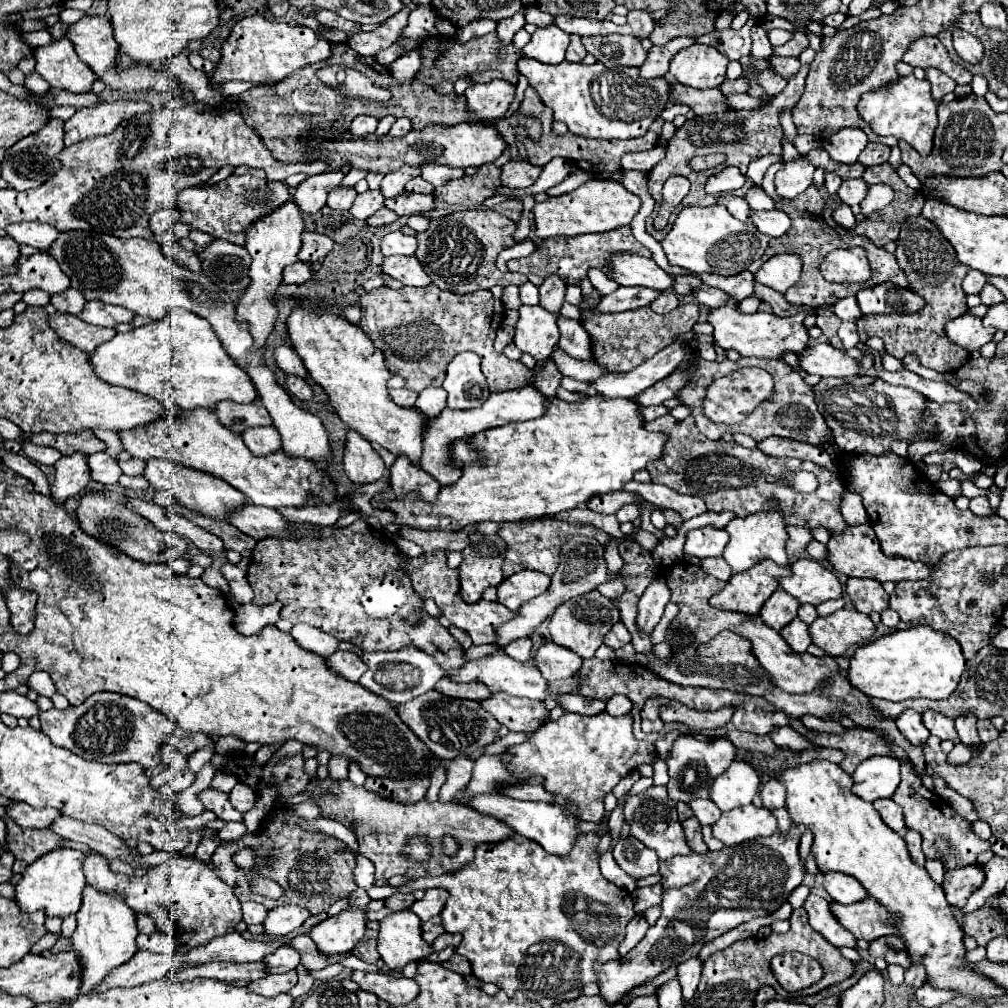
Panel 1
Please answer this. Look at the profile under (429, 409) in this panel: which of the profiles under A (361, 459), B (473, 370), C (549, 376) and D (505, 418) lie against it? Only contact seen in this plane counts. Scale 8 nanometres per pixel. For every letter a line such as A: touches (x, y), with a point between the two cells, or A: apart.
A: apart
B: touches (447, 394)
C: apart
D: touches (437, 414)

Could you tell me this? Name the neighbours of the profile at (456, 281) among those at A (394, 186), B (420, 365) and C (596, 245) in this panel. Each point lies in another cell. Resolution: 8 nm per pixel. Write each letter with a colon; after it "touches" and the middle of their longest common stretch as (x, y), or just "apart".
A: apart
B: touches (455, 292)
C: touches (517, 273)

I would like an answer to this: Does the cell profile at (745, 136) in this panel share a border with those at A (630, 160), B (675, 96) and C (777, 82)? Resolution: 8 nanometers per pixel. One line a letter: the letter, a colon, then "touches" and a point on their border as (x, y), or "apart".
A: touches (659, 160)
B: touches (711, 112)
C: touches (781, 90)

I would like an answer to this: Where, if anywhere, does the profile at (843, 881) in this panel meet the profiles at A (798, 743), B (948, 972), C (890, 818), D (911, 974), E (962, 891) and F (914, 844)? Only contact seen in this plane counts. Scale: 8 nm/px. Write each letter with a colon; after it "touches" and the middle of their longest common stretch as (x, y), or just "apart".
A: apart
B: touches (851, 877)
C: apart
D: apart
E: apart
F: apart

